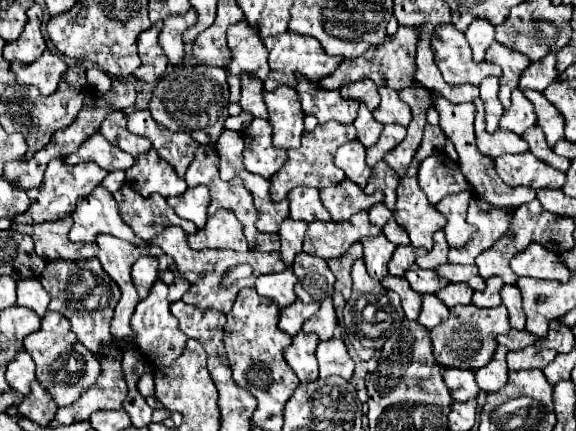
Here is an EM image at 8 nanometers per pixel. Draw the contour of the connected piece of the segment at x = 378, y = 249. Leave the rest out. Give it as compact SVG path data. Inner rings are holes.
M385 235L377 237L363 237L363 261L367 265L367 271L373 279L383 279L387 275L387 263L395 251L395 245L387 241Z

